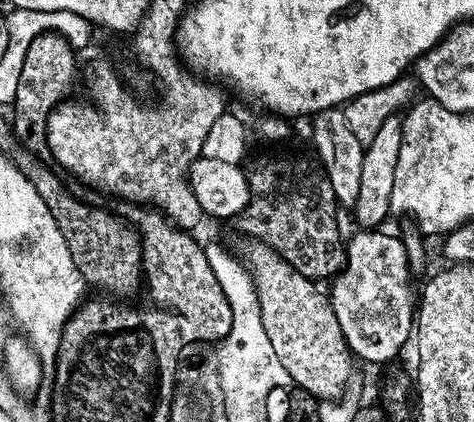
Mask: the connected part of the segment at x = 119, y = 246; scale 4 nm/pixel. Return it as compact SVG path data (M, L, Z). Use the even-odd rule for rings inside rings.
M25 149L19 150L16 162L20 170L36 185L36 193L44 197L44 205L52 213L56 225L68 241L76 269L80 269L82 279L91 288L99 287L107 291L107 296L134 295L144 283L142 268L142 236L135 224L125 223L118 215L105 211L102 207L93 207L90 203L81 203L68 188L62 184L63 176L57 170L50 171L51 164Z

